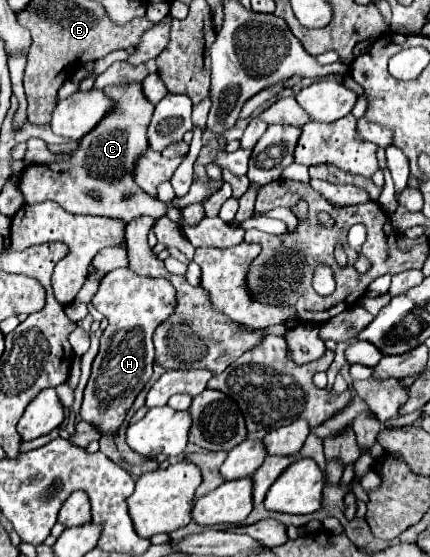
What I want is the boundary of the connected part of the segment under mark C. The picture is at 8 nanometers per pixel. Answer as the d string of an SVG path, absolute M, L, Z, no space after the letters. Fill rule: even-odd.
M141 82L107 86L105 94L115 100L113 112L105 116L101 124L81 140L81 146L71 154L71 158L59 164L33 164L25 168L19 188L27 204L53 200L69 214L105 216L121 220L125 224L143 214L151 214L151 218L159 220L167 214L169 205L149 196L133 182L133 164L149 146L147 126L155 106L145 100L145 94L141 92ZM87 190L97 190L101 194L101 200L93 200L91 196L87 196ZM127 190L131 190L131 196L125 200L123 194Z

